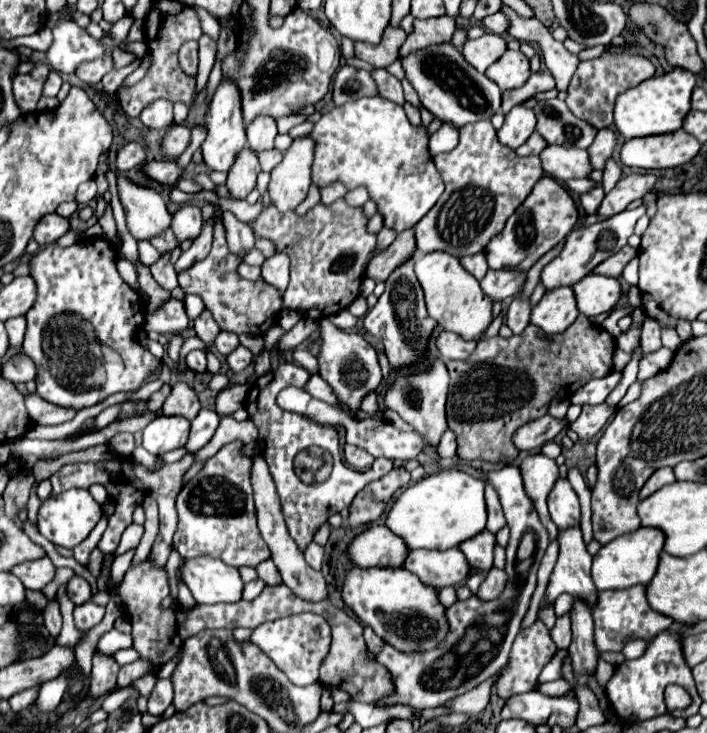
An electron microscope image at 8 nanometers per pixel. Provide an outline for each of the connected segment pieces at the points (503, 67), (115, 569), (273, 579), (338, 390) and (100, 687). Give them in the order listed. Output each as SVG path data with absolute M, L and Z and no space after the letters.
M506 51L502 55L502 59L498 59L492 67L488 67L486 75L502 91L506 91L506 89L518 89L532 75L532 71L530 71L530 59L522 51Z
M128 551L128 553L118 555L118 557L114 559L114 563L112 563L112 575L110 575L110 579L114 581L114 585L118 585L118 583L124 579L124 573L128 571L132 557L134 557L134 551Z
M272 559L260 563L260 567L256 567L256 571L258 571L258 577L266 585L280 585L282 583L282 577L280 577L280 573L278 573L278 569L276 569L276 565L274 565Z
M328 319L320 321L320 337L322 337L322 347L320 347L320 355L318 355L318 363L320 363L320 377L332 387L332 391L336 393L336 399L340 405L346 405L350 411L358 411L362 399L376 391L376 387L382 381L382 371L378 365L378 357L374 347L360 335L360 333L352 333L352 331L344 331L334 327Z
M94 655L90 675L90 695L100 697L106 695L116 687L116 675L118 675L118 663L114 657L108 655Z

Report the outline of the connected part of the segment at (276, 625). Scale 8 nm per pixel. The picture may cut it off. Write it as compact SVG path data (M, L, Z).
M294 615L286 619L276 619L256 627L248 639L254 643L272 663L294 683L312 685L318 681L318 669L330 649L330 627L320 615Z

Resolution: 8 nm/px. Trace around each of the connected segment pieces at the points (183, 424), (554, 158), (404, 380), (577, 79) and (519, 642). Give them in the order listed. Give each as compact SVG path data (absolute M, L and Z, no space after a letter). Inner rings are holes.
M156 417L146 429L142 437L142 445L152 455L162 455L166 451L184 447L190 435L190 421L184 417Z
M548 145L540 153L544 173L556 181L568 181L576 177L588 177L592 167L588 165L588 153L576 147Z
M436 359L428 371L422 371L416 375L396 373L388 391L384 393L384 405L396 411L406 423L410 423L416 429L416 433L422 435L426 445L438 451L440 437L448 429L446 395L448 395L448 371L446 371L446 365L440 359Z
M608 49L602 57L592 59L592 61L582 61L578 65L578 69L570 81L570 87L568 87L566 105L576 117L588 121L596 129L612 127L612 123L614 123L612 111L614 111L616 97L620 93L640 85L642 81L646 81L652 75L654 75L654 65L648 59L644 59L640 55L614 53Z
M540 619L530 629L520 631L512 645L510 663L504 669L504 675L500 675L500 683L496 683L498 695L508 699L534 689L540 671L554 653L556 645Z

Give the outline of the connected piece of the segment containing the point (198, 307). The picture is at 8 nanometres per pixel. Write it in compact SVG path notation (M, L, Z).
M186 295L184 303L186 303L186 313L190 319L196 319L196 315L200 315L200 311L204 311L204 303L196 295Z

